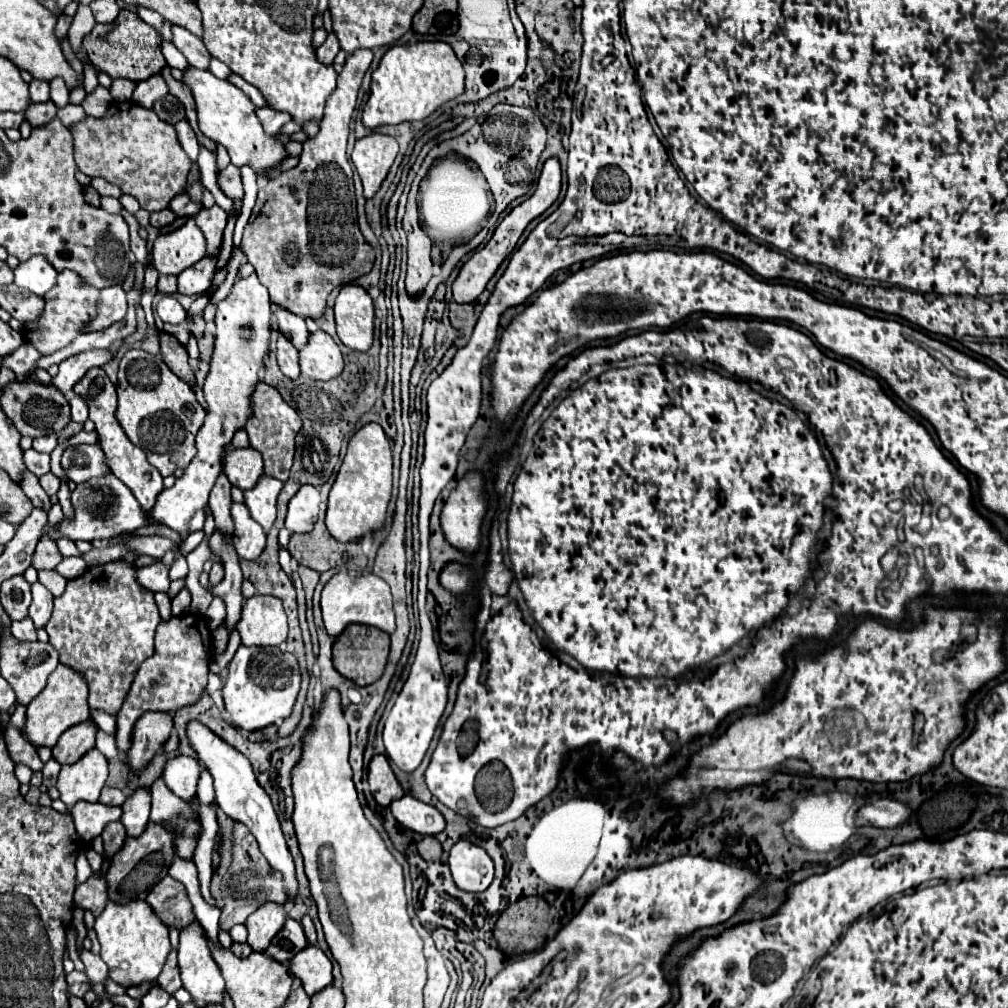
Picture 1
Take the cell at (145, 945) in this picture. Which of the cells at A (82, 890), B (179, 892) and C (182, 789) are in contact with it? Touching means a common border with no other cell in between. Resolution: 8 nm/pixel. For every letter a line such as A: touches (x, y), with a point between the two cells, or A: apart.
A: touches (103, 909)
B: touches (156, 913)
C: apart

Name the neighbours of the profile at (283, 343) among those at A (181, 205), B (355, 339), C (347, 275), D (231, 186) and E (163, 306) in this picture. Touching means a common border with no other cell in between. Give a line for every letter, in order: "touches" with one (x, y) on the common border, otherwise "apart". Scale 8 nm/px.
A: apart
B: apart
C: apart
D: apart
E: apart

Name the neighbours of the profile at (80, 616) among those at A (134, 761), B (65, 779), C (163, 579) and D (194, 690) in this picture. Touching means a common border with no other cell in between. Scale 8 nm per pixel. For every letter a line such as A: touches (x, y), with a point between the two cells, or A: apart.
A: apart
B: apart
C: touches (142, 584)
D: touches (139, 667)

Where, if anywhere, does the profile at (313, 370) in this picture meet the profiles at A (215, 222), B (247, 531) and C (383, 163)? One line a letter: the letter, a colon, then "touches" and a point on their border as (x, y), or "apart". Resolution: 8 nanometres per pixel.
A: apart
B: apart
C: apart

